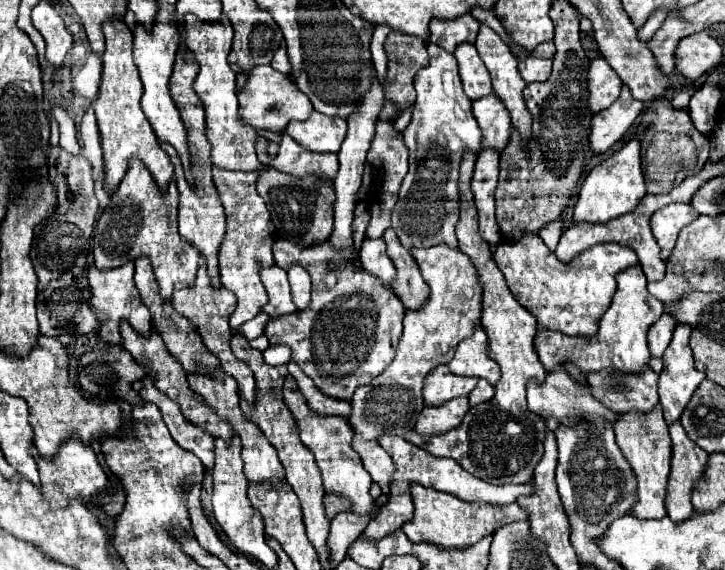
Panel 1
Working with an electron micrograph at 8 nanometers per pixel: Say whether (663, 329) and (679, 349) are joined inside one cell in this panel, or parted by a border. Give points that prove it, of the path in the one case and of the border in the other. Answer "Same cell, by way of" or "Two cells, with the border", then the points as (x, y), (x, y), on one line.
Two cells, with the border (659, 374), (663, 371), (663, 355), (671, 344), (676, 324)

